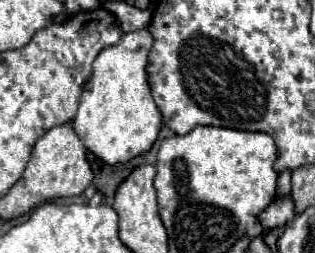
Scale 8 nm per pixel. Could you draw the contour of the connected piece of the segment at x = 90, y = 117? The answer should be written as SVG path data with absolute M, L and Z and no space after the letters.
M147 28L123 34L117 46L99 52L91 76L83 86L79 110L73 118L73 130L85 148L107 164L129 162L131 158L145 154L163 126L161 112L153 102L147 80L147 56L151 46L153 38Z

